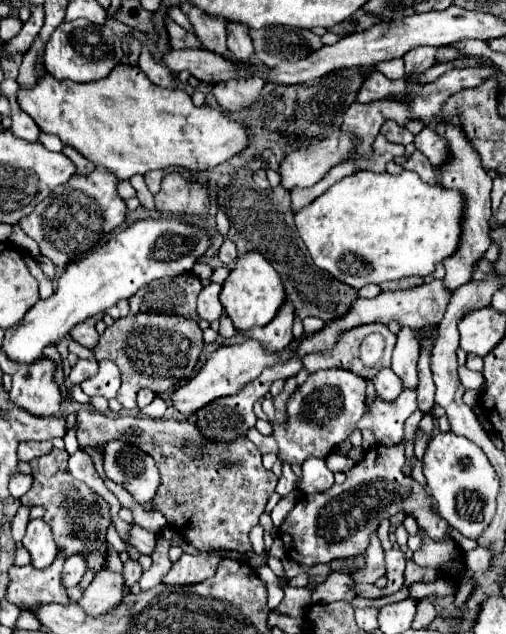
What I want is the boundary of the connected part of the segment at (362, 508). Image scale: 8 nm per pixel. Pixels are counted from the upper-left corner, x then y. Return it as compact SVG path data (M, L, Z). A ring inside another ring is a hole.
M378 444L364 454L362 462L346 472L344 484L334 484L330 490L320 494L300 496L278 532L288 558L312 566L334 558L358 556L368 548L370 534L378 530L380 520L390 520L400 510L406 516L412 516L428 538L440 542L450 536L450 524L440 518L428 486L404 476L402 466L404 444Z

